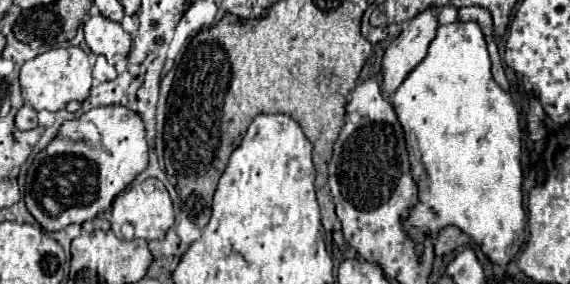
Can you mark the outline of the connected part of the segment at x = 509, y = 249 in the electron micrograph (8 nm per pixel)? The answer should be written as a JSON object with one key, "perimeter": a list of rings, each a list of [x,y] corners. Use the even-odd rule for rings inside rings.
{"perimeter":[[[456,21],[456,23],[450,23],[450,25],[440,25],[438,27],[438,33],[436,33],[436,39],[430,43],[430,49],[428,49],[428,55],[412,69],[412,73],[404,79],[404,83],[396,89],[394,97],[390,97],[396,113],[398,113],[398,119],[400,119],[400,125],[404,129],[404,135],[406,135],[406,147],[408,147],[408,155],[410,155],[410,163],[412,163],[412,177],[414,181],[418,183],[418,205],[410,211],[408,219],[404,221],[406,229],[408,231],[414,231],[414,239],[420,241],[420,237],[424,233],[438,233],[442,227],[446,225],[456,225],[460,227],[468,237],[472,237],[476,241],[476,245],[482,247],[482,253],[490,257],[492,263],[496,265],[506,265],[516,253],[518,249],[522,247],[524,243],[524,225],[526,225],[526,215],[524,215],[524,207],[522,207],[522,169],[520,169],[520,153],[522,153],[522,143],[520,143],[520,123],[518,123],[518,111],[514,107],[514,101],[510,97],[508,91],[504,91],[494,79],[492,79],[492,73],[490,73],[490,57],[488,57],[488,51],[486,51],[486,41],[484,41],[484,35],[478,27],[478,23],[474,21],[468,21],[468,23],[462,23],[462,21]]]}

